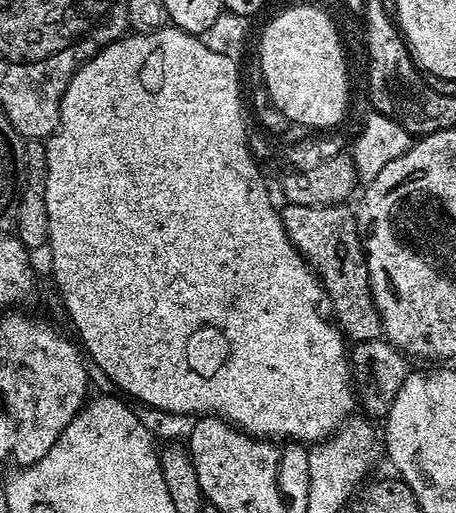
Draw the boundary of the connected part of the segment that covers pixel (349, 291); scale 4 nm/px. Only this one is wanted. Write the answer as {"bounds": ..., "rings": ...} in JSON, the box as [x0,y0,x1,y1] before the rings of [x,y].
{"bounds":[281,204,383,342],"rings":[[[286,204],[281,209],[281,214],[286,237],[297,246],[298,253],[306,259],[307,264],[321,280],[329,307],[330,304],[334,307],[333,315],[343,336],[354,342],[379,339],[383,335],[382,319],[368,278],[366,250],[362,234],[358,231],[355,209],[346,204],[332,206]]]}

